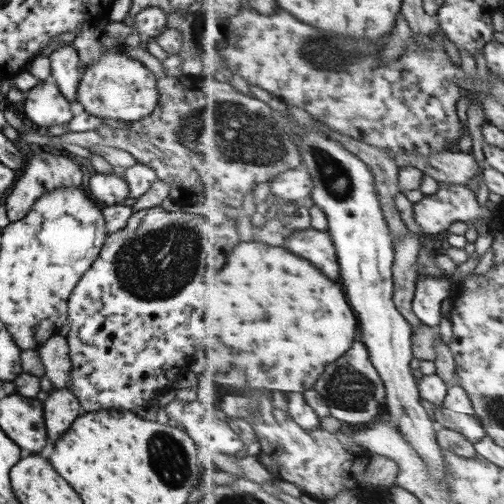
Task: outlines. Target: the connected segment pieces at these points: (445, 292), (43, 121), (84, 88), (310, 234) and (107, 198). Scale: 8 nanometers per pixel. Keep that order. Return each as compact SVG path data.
M419 274L416 295L413 301L414 313L431 328L437 328L443 322L446 305L450 302L451 279L430 277Z
M51 78L34 85L24 94L23 114L37 127L67 125L74 114L68 100Z
M105 49L96 63L87 63L81 69L76 86L78 109L98 119L113 119L125 125L149 116L157 104L157 77L141 63L123 51Z
M313 227L298 230L289 234L285 246L292 254L305 256L307 260L311 260L331 280L341 278L337 247L329 231L320 231Z
M119 172L95 173L89 177L87 188L91 198L105 203L106 206L119 205L128 197L126 180Z

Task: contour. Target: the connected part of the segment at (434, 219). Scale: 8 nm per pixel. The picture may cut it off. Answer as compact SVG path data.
M440 182L435 194L425 194L425 198L414 203L415 220L420 232L439 234L456 222L475 222L479 218L488 220L489 213L481 208L477 193L466 184Z

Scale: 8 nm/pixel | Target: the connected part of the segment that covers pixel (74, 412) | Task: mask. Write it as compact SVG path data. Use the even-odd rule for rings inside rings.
M52 389L46 400L42 402L44 427L47 430L49 442L55 442L69 424L81 414L81 405L71 392L65 389Z

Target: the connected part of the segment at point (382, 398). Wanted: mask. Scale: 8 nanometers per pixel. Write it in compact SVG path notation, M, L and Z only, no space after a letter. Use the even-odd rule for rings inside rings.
M364 342L353 344L353 348L341 360L329 364L325 376L321 376L321 380L317 382L317 390L323 398L329 400L329 406L333 405L343 410L363 410L373 400L383 405L388 403L384 381L379 378L379 372L375 369L369 348Z

